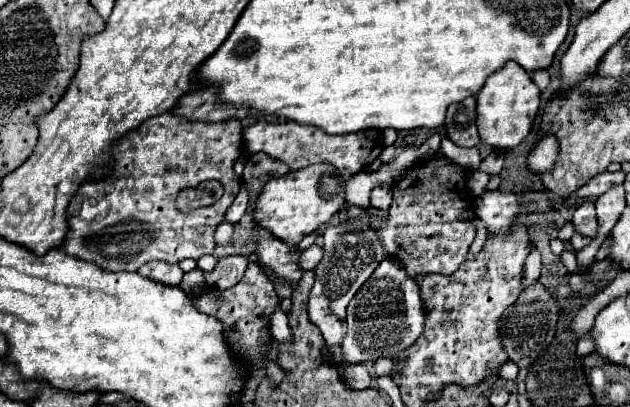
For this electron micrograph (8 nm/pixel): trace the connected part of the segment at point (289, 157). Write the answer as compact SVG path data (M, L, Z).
M261 119L243 129L249 153L267 153L273 159L283 161L291 169L303 169L313 163L331 163L343 179L353 177L371 165L383 151L383 137L379 129L365 129L349 135L329 135L323 129L313 129L313 125L297 125L297 121L267 121Z

